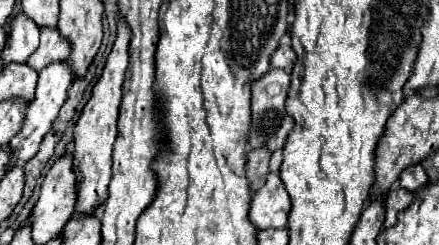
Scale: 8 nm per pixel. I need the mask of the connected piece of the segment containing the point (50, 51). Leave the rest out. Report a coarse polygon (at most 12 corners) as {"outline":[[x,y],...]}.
{"outline":[[40,29],[26,61],[34,71],[66,59],[70,45],[58,29]]}

